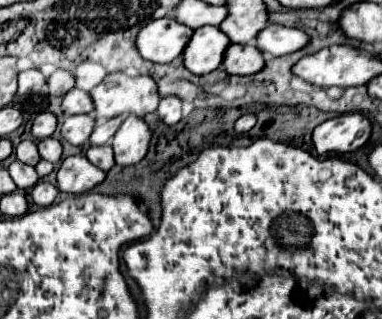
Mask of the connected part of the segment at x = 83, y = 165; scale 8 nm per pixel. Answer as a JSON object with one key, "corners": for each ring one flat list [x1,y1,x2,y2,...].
{"corners":[[69,156,57,170,57,188,67,194,85,194,105,178,85,156]]}

